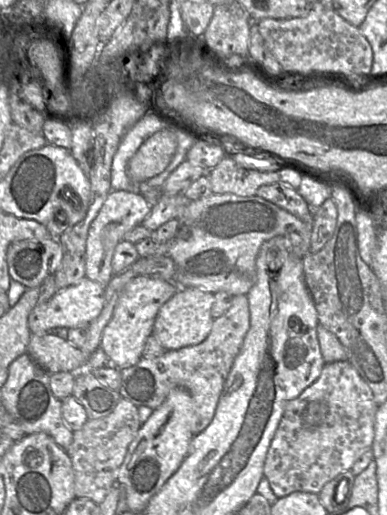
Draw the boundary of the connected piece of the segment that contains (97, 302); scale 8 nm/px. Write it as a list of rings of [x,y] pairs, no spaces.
[[[84,277],[77,284],[57,290],[48,302],[37,304],[28,316],[28,328],[31,334],[43,335],[57,327],[89,326],[99,316],[104,304],[105,287]]]

